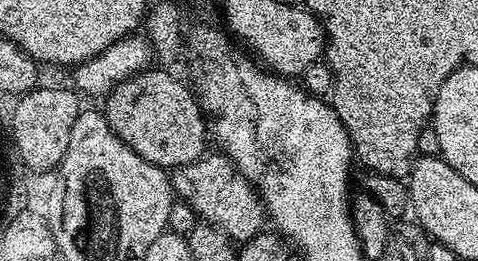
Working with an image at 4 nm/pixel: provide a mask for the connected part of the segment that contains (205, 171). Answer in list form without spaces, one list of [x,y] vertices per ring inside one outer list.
[[[209,153],[197,162],[175,167],[170,174],[172,192],[197,214],[195,217],[199,221],[209,222],[226,232],[233,243],[243,244],[265,229],[264,204],[256,187],[242,177],[236,165],[228,157],[215,153]]]

